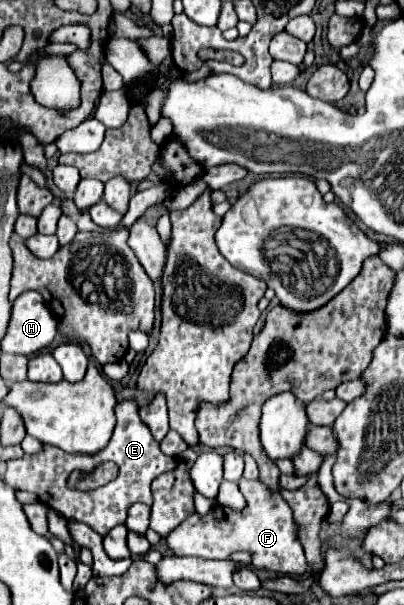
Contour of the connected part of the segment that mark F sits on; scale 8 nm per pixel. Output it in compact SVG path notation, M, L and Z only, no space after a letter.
M240 480L240 490L246 498L246 508L242 512L232 512L226 506L216 506L212 508L206 516L188 516L178 528L174 528L168 536L166 536L166 544L168 548L176 554L176 556L198 556L198 558L216 558L216 560L224 560L228 558L232 552L250 552L252 554L252 564L256 568L266 568L272 574L302 574L306 570L306 558L304 558L304 550L302 544L298 542L296 534L294 534L294 522L292 522L292 510L290 506L274 492L268 492L266 486L258 480Z

